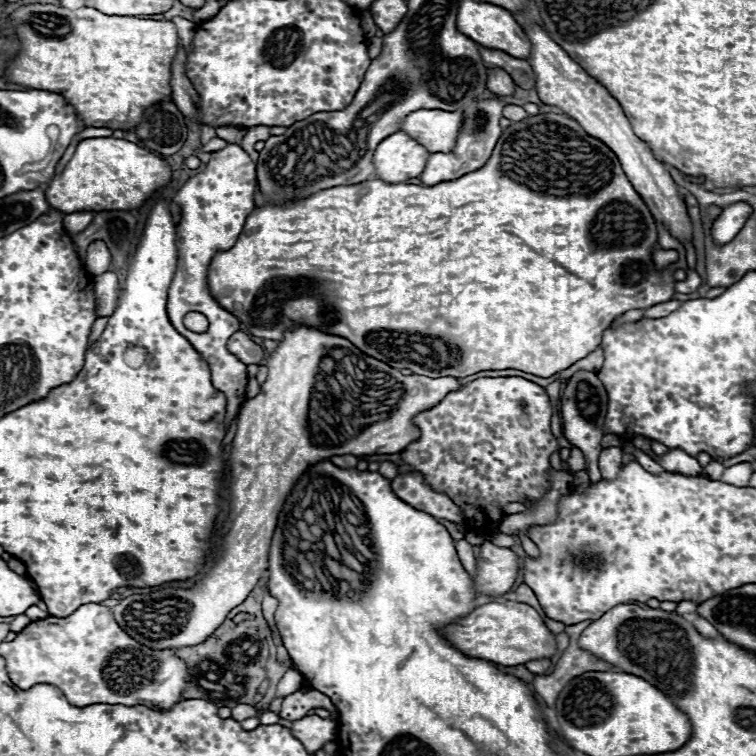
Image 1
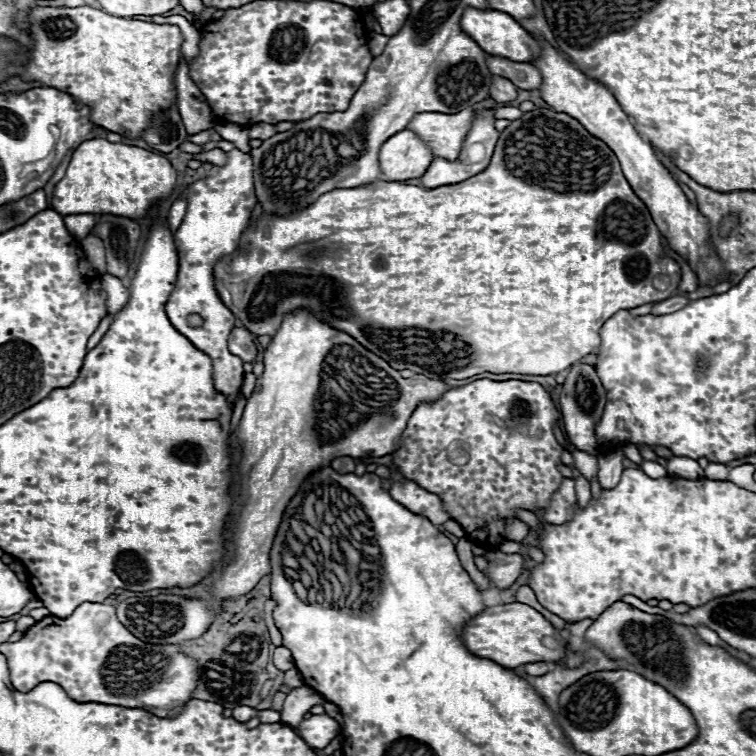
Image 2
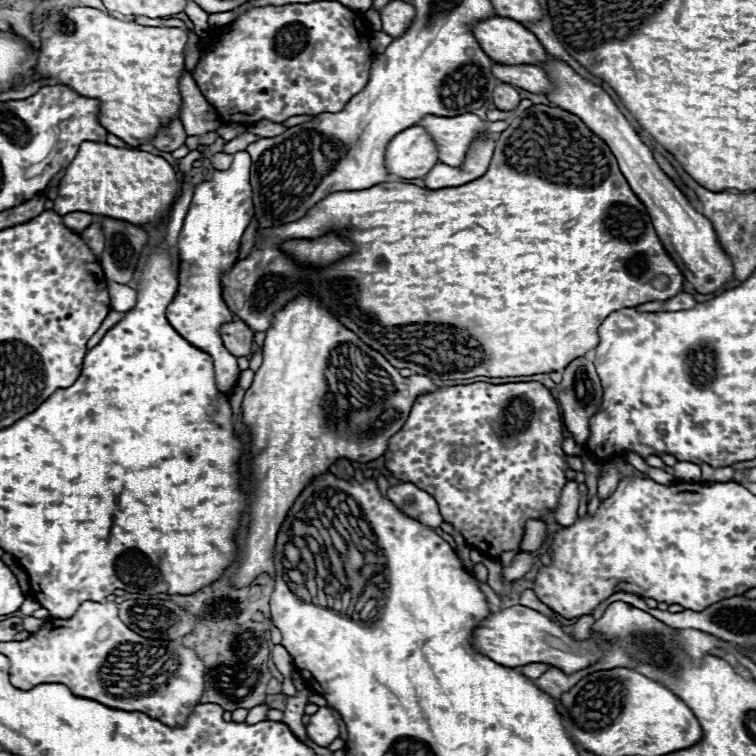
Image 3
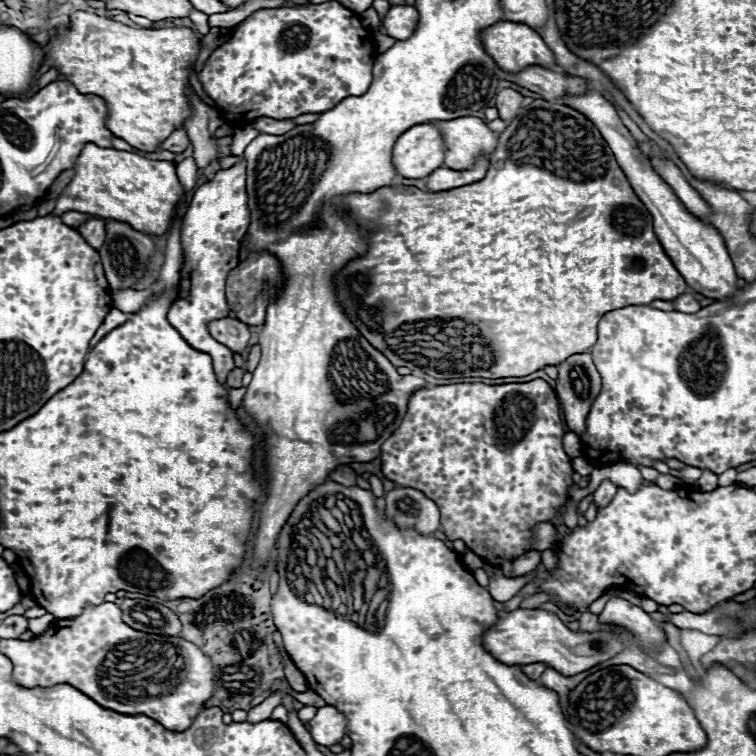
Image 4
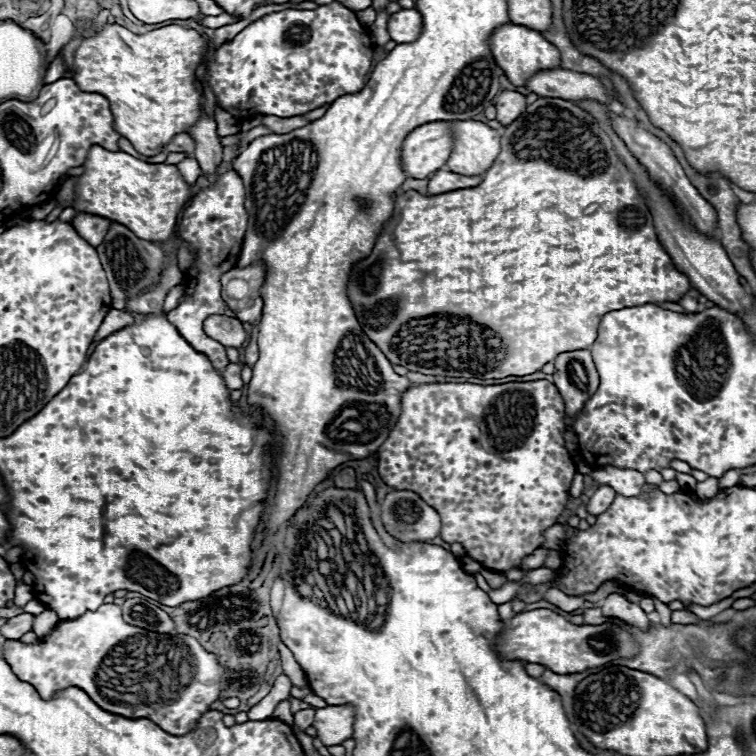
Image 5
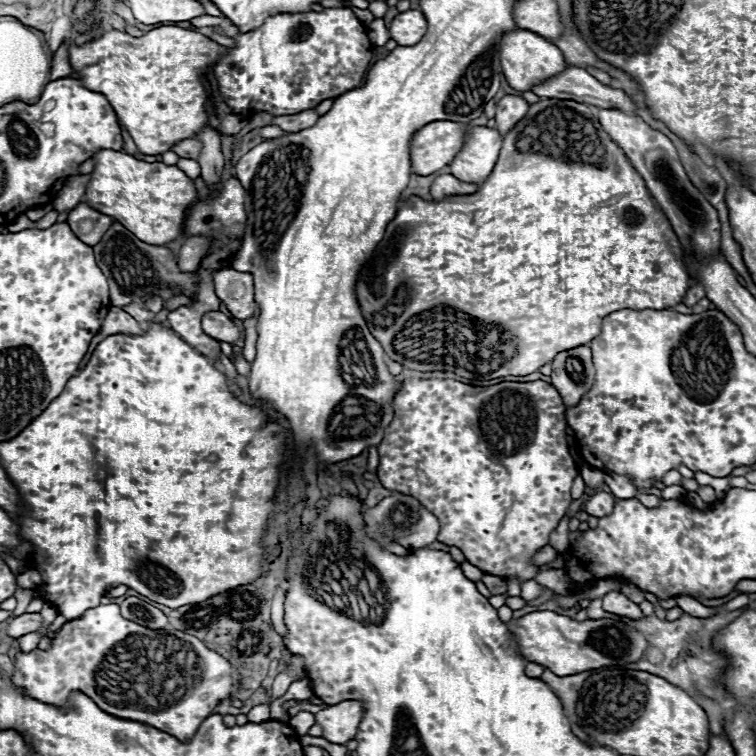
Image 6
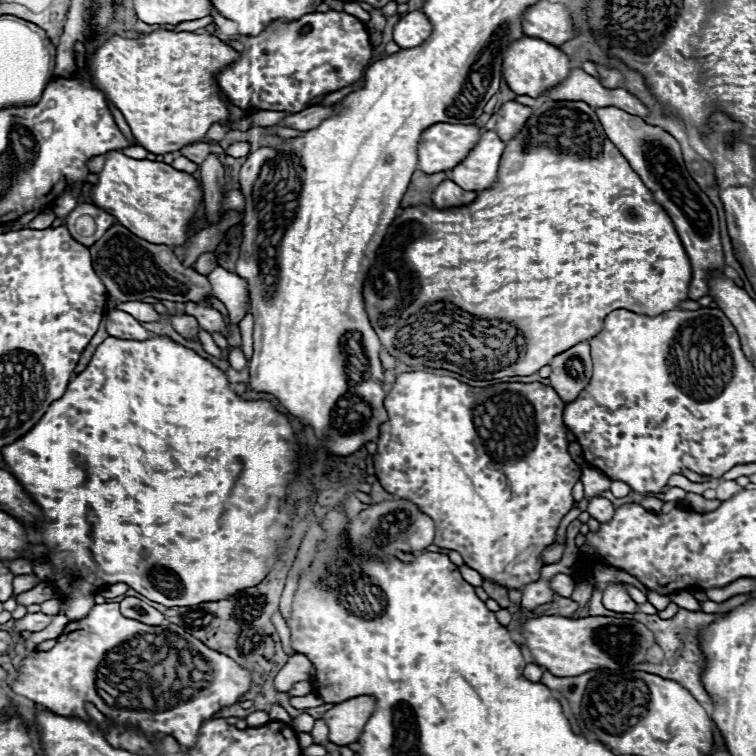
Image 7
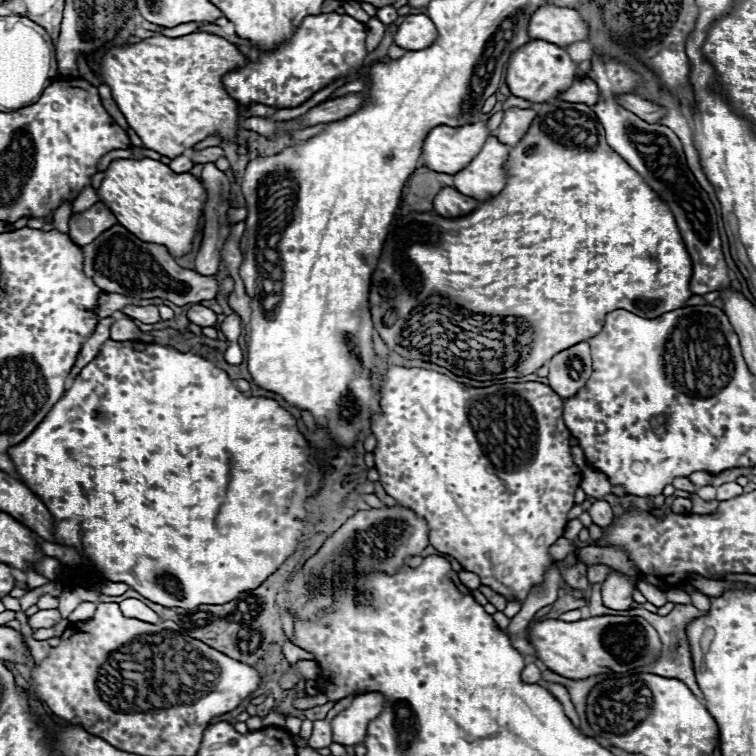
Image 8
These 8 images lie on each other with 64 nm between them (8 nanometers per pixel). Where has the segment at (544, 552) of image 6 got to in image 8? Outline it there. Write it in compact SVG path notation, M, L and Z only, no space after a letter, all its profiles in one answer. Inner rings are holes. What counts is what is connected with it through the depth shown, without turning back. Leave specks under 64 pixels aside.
M560 538L552 548L550 548L550 554L554 560L564 560L568 554L572 552L572 542L568 538Z

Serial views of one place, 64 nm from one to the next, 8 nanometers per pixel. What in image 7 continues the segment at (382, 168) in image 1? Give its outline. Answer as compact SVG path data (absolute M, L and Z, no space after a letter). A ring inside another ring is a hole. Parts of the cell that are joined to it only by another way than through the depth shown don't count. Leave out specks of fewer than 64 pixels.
M434 124L422 132L418 144L418 168L426 174L446 172L470 154L482 128L476 124Z

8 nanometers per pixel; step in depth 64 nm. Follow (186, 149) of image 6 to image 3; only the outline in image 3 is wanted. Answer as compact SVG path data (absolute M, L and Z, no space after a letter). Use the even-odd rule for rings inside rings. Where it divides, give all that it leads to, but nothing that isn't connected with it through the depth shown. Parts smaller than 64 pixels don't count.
M172 120L166 128L162 128L154 140L152 140L152 146L156 146L158 150L164 150L164 152L174 152L178 148L182 148L186 142L186 132L182 128L182 122L180 120Z

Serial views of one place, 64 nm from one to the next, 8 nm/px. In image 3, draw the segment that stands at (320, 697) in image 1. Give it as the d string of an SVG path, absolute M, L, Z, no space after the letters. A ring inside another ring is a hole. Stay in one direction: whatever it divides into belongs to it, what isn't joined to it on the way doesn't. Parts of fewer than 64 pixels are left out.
M302 690L302 692L296 692L296 696L290 696L288 704L286 704L286 710L284 710L284 720L282 720L298 736L298 740L302 740L304 744L310 744L310 740L306 736L306 730L304 730L304 722L302 722L304 708L308 704L310 694L312 694L310 690Z

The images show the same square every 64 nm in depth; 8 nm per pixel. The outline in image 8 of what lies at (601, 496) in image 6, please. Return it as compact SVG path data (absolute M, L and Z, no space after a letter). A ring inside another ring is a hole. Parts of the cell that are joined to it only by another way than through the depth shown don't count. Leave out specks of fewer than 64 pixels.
M596 500L592 506L590 506L590 510L588 510L588 514L592 516L592 522L596 524L596 526L600 526L600 528L608 528L610 524L612 524L612 508L610 508L610 504L606 502L606 500Z

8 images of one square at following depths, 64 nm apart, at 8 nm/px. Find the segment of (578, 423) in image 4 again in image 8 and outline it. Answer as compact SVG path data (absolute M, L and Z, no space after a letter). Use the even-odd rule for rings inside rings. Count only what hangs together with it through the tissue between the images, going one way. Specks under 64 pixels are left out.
M586 342L574 344L558 352L548 366L550 366L548 386L562 398L568 398L576 394L592 374L590 348Z

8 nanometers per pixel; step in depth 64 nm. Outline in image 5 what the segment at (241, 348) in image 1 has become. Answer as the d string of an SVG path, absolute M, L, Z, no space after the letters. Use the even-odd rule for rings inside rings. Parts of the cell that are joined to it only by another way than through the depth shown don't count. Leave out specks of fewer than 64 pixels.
M212 314L204 320L204 332L218 340L224 346L238 348L246 342L246 332L242 328L242 322L238 318L230 318L224 314Z

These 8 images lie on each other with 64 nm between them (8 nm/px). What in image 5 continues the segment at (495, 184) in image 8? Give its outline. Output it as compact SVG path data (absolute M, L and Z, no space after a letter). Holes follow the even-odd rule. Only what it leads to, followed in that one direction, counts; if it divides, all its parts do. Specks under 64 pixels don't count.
M476 120L450 122L454 132L454 150L450 160L446 162L450 172L458 172L462 176L480 176L490 164L494 164L500 152L500 130L486 126Z

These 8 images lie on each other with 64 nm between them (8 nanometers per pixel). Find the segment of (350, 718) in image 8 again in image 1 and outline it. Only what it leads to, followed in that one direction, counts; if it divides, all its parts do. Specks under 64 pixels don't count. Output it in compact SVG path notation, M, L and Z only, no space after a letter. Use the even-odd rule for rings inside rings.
M304 716L302 720L292 722L292 734L306 746L310 754L320 750L324 744L336 738L338 722L320 716Z

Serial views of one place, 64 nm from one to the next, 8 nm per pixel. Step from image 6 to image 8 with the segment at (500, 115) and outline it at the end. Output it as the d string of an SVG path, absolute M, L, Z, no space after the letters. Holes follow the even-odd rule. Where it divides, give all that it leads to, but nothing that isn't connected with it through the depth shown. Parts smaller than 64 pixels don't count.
M518 108L506 110L500 128L494 130L494 136L498 136L498 140L502 140L502 144L514 146L528 132L534 116L536 116L536 112L532 108L526 108L526 110L518 110Z

